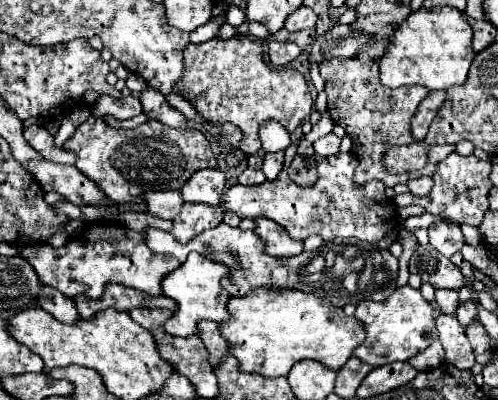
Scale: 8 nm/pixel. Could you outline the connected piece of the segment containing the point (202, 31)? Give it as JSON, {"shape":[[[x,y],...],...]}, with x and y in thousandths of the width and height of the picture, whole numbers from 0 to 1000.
{"shape":[[[428,43],[416,63],[400,68],[396,78],[384,78],[380,83],[380,103],[392,108],[392,113],[400,113],[400,108],[412,108],[412,103],[436,93],[436,73],[440,73],[444,58],[452,58],[452,43]]]}

